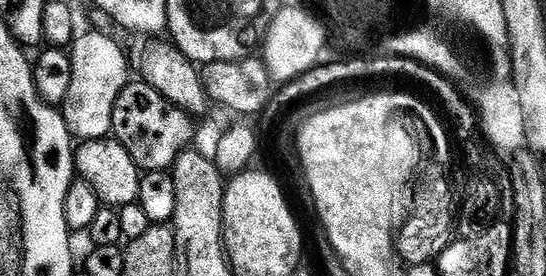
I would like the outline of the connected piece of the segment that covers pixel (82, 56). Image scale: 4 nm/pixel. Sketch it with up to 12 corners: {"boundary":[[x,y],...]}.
{"boundary":[[104,32],[70,45],[62,105],[77,141],[111,133],[128,60]]}

